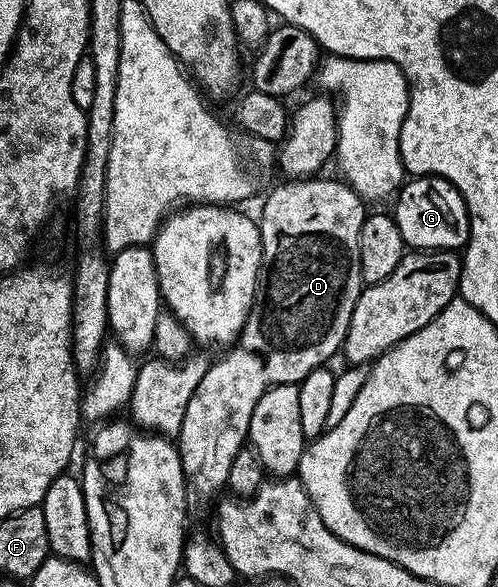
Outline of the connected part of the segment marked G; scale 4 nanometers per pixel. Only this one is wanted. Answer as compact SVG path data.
M442 176L407 179L396 193L392 215L410 250L462 250L470 238L470 215L464 198Z

